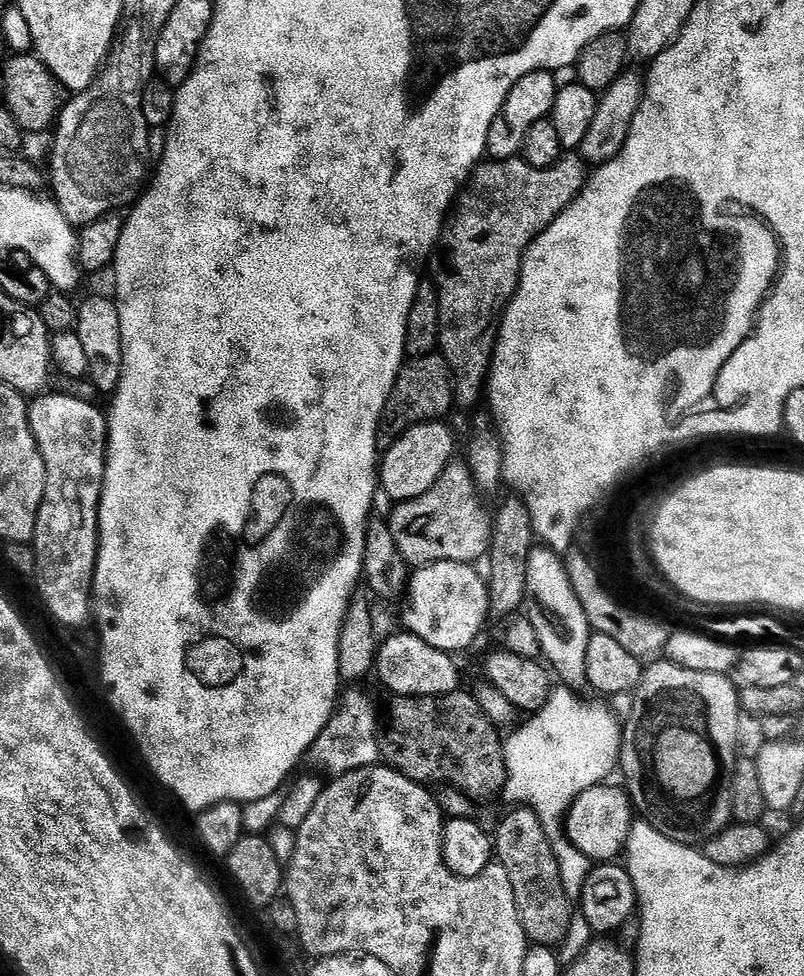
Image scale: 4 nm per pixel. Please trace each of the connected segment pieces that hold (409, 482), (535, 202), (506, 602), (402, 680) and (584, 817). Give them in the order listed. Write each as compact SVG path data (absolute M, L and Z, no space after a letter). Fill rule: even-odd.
M444 422L419 424L406 430L406 434L386 449L378 464L378 484L389 501L417 500L434 486L434 482L438 482L438 478L442 478L448 465L457 459L456 436L446 425Z
M565 154L549 168L535 168L522 158L484 162L473 171L454 204L440 242L431 261L434 283L440 299L439 355L446 358L454 381L454 400L464 408L475 409L486 392L492 367L492 351L496 349L498 325L505 308L520 289L520 267L530 245L574 203L584 191L589 169L576 154Z
M523 499L508 500L496 512L496 520L491 521L492 538L488 545L486 565L486 583L488 585L488 607L497 617L503 618L519 613L525 607L528 591L526 590L526 570L530 554L536 540L532 528L530 510Z
M400 630L397 636L381 643L376 650L375 675L393 693L393 697L401 696L449 696L461 687L460 672L451 655L434 646L430 642L422 642L413 632Z
M612 782L595 784L583 792L572 804L566 817L566 839L592 862L612 862L625 851L628 834L634 823L634 809L623 787L615 788Z

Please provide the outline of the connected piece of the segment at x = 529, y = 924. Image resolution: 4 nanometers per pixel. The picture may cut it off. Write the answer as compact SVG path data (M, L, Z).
M516 806L511 811L494 831L494 856L506 870L510 886L514 886L514 906L518 906L518 918L529 941L542 948L555 949L573 931L574 904L564 889L554 840L532 808Z

